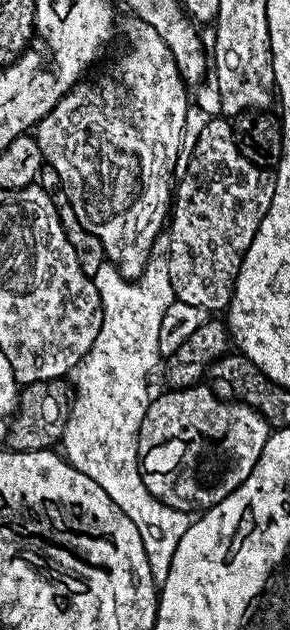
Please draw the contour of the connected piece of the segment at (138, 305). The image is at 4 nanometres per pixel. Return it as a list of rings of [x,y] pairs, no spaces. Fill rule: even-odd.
[[[160,255],[151,256],[150,261],[146,265],[146,270],[138,277],[133,279],[125,277],[119,269],[109,263],[102,265],[100,271],[96,271],[93,277],[94,286],[102,300],[102,322],[100,323],[100,335],[96,335],[96,343],[92,343],[92,347],[88,351],[88,355],[84,355],[84,359],[80,359],[80,363],[72,370],[72,397],[70,403],[70,414],[68,415],[68,423],[64,427],[64,435],[60,442],[61,452],[72,467],[76,467],[76,471],[84,471],[84,475],[88,475],[88,479],[92,479],[92,483],[100,483],[100,487],[104,487],[104,491],[108,491],[108,499],[112,499],[116,503],[116,507],[120,507],[120,511],[124,511],[124,515],[128,515],[128,519],[132,519],[132,523],[136,523],[136,531],[140,531],[140,539],[144,543],[144,551],[148,555],[148,567],[152,567],[152,579],[155,583],[161,583],[164,579],[168,579],[168,567],[172,567],[172,555],[176,555],[176,547],[180,543],[180,539],[184,535],[184,531],[188,531],[192,517],[191,514],[173,509],[165,505],[160,499],[156,499],[148,491],[148,487],[144,487],[144,479],[142,478],[142,466],[138,456],[138,432],[144,423],[144,415],[148,411],[152,400],[152,392],[146,386],[146,380],[150,377],[150,372],[154,368],[159,368],[160,354],[160,322],[164,320],[164,311],[168,311],[168,307],[172,307],[172,303],[176,300],[172,291],[172,283],[170,276],[166,270],[166,257]]]

